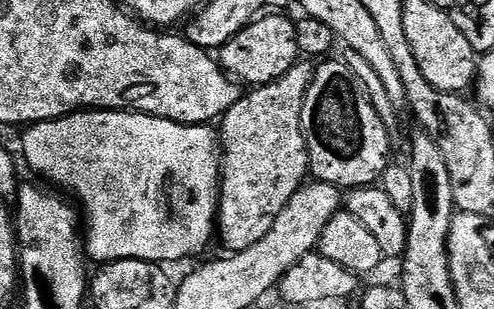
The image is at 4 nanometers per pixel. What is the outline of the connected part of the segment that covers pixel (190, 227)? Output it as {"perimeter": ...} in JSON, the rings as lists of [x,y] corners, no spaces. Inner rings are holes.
{"perimeter":[[[83,108],[78,112],[63,115],[55,118],[51,122],[37,122],[28,125],[22,131],[23,134],[23,154],[27,157],[27,162],[31,165],[31,170],[35,174],[40,174],[44,178],[44,183],[52,182],[60,191],[68,195],[76,194],[79,197],[78,205],[81,207],[82,217],[85,219],[85,250],[88,255],[96,258],[96,263],[106,264],[117,260],[145,260],[146,262],[157,262],[168,264],[167,262],[179,262],[182,258],[191,258],[194,254],[199,254],[207,245],[211,238],[217,234],[217,215],[219,212],[219,188],[221,185],[221,142],[211,131],[210,125],[186,126],[177,124],[173,120],[155,118],[152,114],[136,114],[126,110],[104,110],[102,108]]]}

